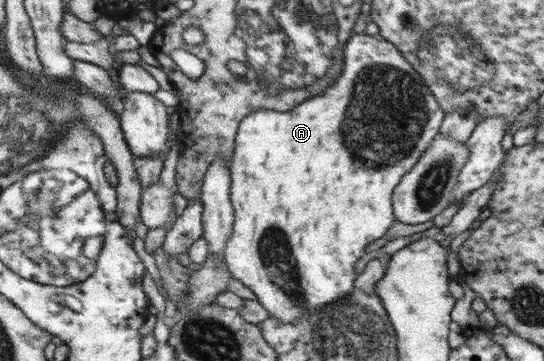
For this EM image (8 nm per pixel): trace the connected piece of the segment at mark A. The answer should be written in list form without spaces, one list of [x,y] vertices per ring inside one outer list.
[[[366,33],[355,34],[344,47],[344,58],[341,64],[341,73],[331,87],[327,87],[321,95],[315,95],[299,105],[295,105],[291,111],[272,110],[261,108],[249,112],[240,122],[235,137],[235,147],[229,163],[230,176],[230,200],[232,201],[234,216],[231,235],[225,243],[224,261],[232,277],[239,279],[258,297],[259,303],[268,309],[271,316],[285,323],[294,322],[299,316],[305,316],[317,311],[324,305],[336,302],[346,297],[354,290],[355,263],[361,259],[365,247],[369,243],[383,237],[384,233],[396,223],[392,206],[392,195],[395,186],[420,158],[425,148],[440,134],[440,125],[444,120],[444,111],[436,97],[427,87],[424,79],[411,67],[411,63],[395,47],[379,36],[371,36]]]

